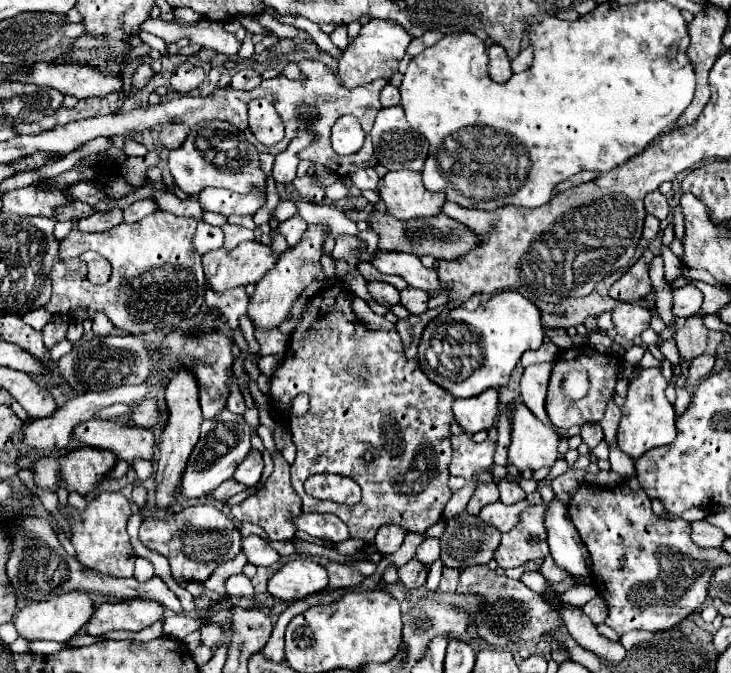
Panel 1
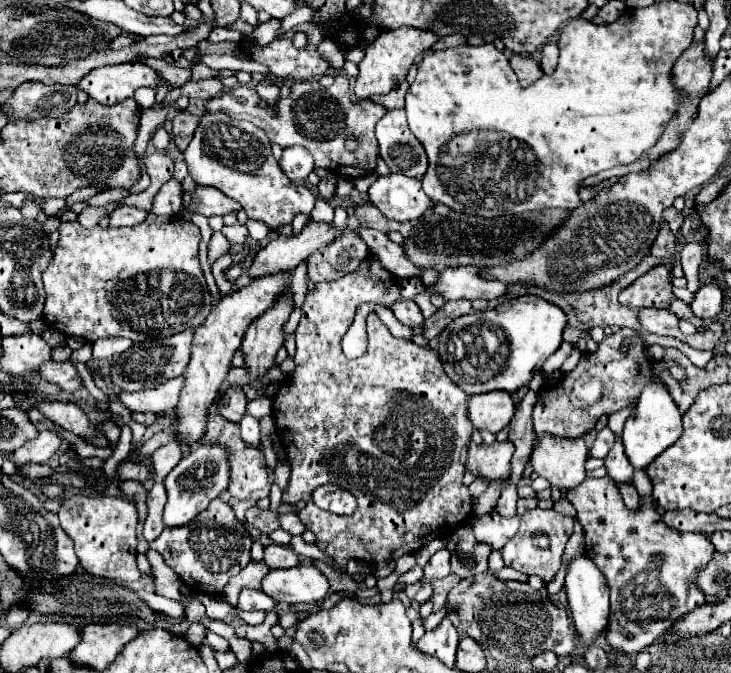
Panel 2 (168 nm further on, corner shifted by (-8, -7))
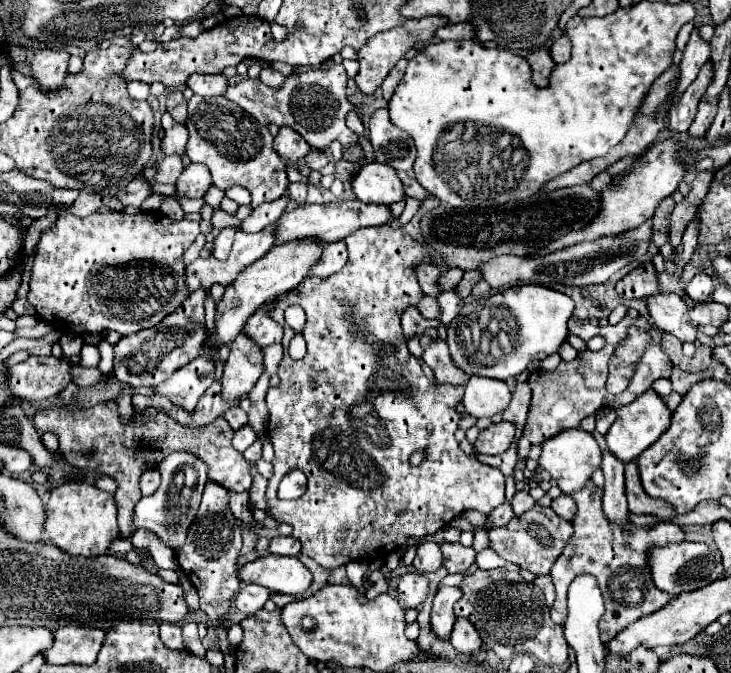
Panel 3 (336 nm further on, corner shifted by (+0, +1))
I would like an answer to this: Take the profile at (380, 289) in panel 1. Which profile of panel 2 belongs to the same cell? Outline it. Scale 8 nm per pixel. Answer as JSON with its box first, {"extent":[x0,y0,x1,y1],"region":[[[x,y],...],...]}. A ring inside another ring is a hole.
{"extent":[391,301,423,327],"region":[[[395,301],[391,305],[391,311],[395,313],[395,317],[403,323],[403,325],[409,325],[409,327],[419,327],[423,323],[423,315],[417,307],[415,301]]]}

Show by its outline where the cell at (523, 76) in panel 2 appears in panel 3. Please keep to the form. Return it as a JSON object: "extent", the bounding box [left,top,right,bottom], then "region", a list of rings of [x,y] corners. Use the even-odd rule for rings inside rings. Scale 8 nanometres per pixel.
{"extent":[527,49,555,87],"region":[[[537,49],[527,59],[533,67],[533,83],[539,85],[539,87],[549,87],[549,75],[555,67],[555,61],[551,59],[549,51],[547,49]]]}

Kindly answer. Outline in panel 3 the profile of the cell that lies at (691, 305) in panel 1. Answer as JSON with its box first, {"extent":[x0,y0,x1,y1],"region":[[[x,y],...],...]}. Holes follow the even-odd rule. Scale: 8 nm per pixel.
{"extent":[685,273,713,303],"region":[[[697,273],[685,287],[685,293],[697,301],[697,303],[703,303],[703,301],[711,301],[711,293],[713,293],[713,281],[709,275],[705,273]]]}

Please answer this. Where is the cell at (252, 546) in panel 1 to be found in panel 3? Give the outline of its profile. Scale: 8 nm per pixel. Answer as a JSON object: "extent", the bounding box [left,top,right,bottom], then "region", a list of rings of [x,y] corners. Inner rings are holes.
{"extent":[269,535,301,555],"region":[[[293,535],[273,537],[273,541],[271,541],[271,545],[269,545],[269,551],[275,553],[275,555],[299,555],[301,543],[299,543],[299,539],[295,539]]]}

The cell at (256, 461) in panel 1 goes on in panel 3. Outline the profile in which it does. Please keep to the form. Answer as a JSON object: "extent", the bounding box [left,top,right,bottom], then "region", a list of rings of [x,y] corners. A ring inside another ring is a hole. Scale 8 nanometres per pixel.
{"extent":[33,401,251,537],"region":[[[117,401],[99,403],[89,409],[41,409],[33,415],[33,425],[41,431],[53,431],[59,437],[59,449],[65,455],[65,461],[77,469],[95,471],[101,475],[109,475],[117,481],[115,501],[119,505],[119,529],[121,535],[129,537],[131,531],[131,511],[135,503],[141,499],[139,477],[143,471],[159,465],[173,451],[187,451],[199,457],[209,467],[209,479],[223,485],[229,491],[249,491],[251,473],[243,453],[235,451],[231,445],[233,429],[229,423],[219,417],[213,423],[201,429],[185,429],[169,415],[147,407],[143,411],[133,409],[133,417],[125,423],[119,417]]]}

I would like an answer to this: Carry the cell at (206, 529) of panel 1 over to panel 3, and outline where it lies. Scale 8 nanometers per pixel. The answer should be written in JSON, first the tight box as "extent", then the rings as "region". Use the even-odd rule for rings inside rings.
{"extent":[175,481,241,621],"region":[[[209,481],[203,491],[203,501],[199,507],[199,515],[187,533],[187,543],[175,551],[175,557],[183,569],[183,573],[191,579],[201,597],[201,611],[207,613],[211,621],[221,619],[229,609],[231,601],[239,591],[237,577],[237,557],[241,551],[241,527],[229,511],[229,491],[219,487],[219,483]]]}

